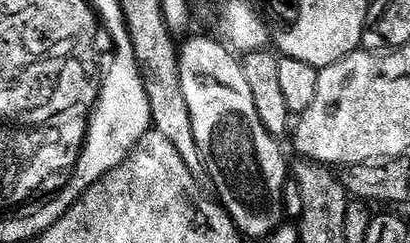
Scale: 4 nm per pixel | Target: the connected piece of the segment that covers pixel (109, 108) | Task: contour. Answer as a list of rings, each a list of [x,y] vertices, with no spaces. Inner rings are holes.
[[[115,25],[113,49],[116,49],[115,58],[112,59],[111,66],[106,66],[103,74],[99,99],[90,112],[86,145],[70,174],[71,182],[60,191],[59,197],[55,195],[50,198],[51,209],[47,209],[43,217],[63,217],[81,194],[93,182],[100,181],[109,171],[116,169],[131,154],[134,145],[152,128],[149,99],[143,86],[143,74],[139,72],[139,61],[135,57],[131,36],[127,29],[119,29],[119,25]]]

